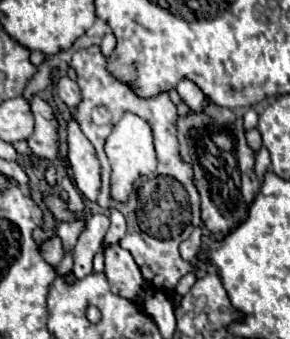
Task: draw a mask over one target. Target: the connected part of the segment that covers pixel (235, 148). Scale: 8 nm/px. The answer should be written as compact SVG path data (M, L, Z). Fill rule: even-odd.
M208 101L208 107L202 113L192 113L190 117L178 119L178 139L180 151L194 169L194 183L202 197L202 221L212 235L228 235L236 223L244 223L256 191L260 191L260 181L254 175L254 153L244 139L242 113L216 107ZM248 163L250 163L250 181L248 181Z

